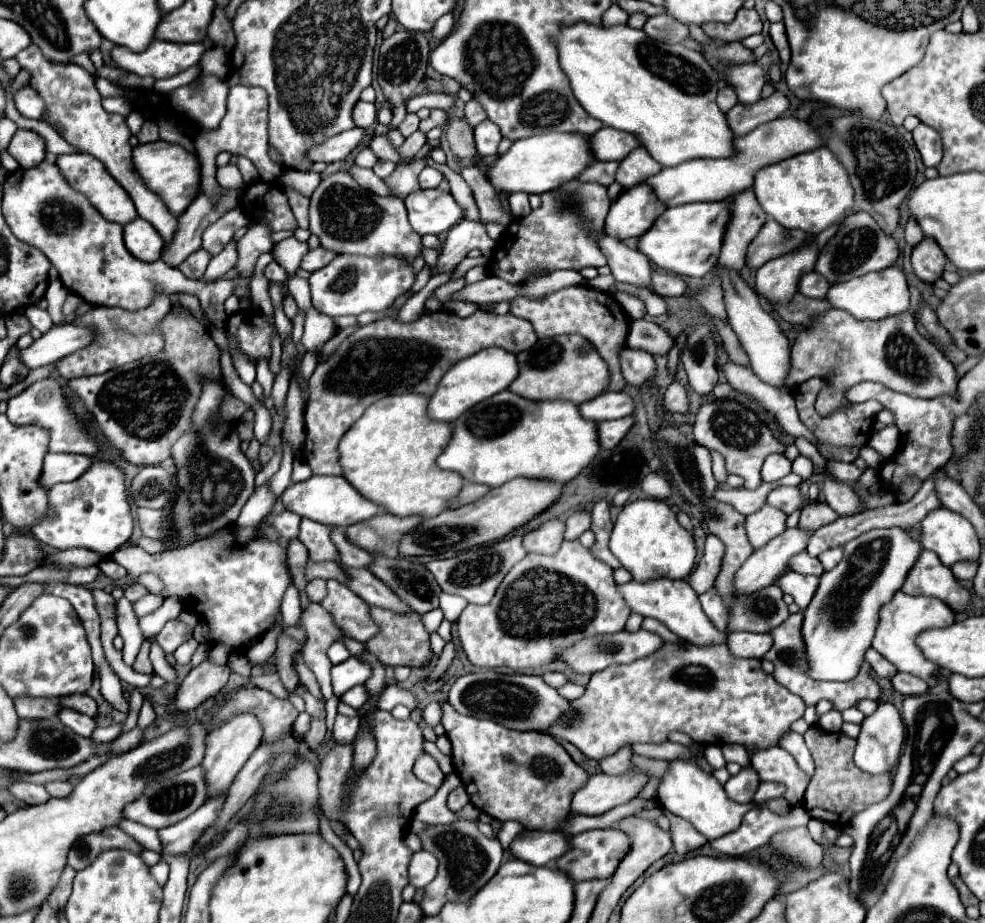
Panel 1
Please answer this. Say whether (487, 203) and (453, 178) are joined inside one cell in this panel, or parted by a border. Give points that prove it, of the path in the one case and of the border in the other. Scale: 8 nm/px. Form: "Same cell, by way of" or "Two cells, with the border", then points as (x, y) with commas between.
Two cells, with the border (459, 171), (473, 192), (473, 198), (475, 198), (477, 208), (479, 208), (482, 221)

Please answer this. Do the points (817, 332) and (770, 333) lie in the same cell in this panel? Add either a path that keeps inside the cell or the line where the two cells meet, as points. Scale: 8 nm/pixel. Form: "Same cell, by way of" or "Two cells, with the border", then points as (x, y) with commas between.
Two cells, with the border (786, 387), (786, 379), (791, 369), (791, 342)

